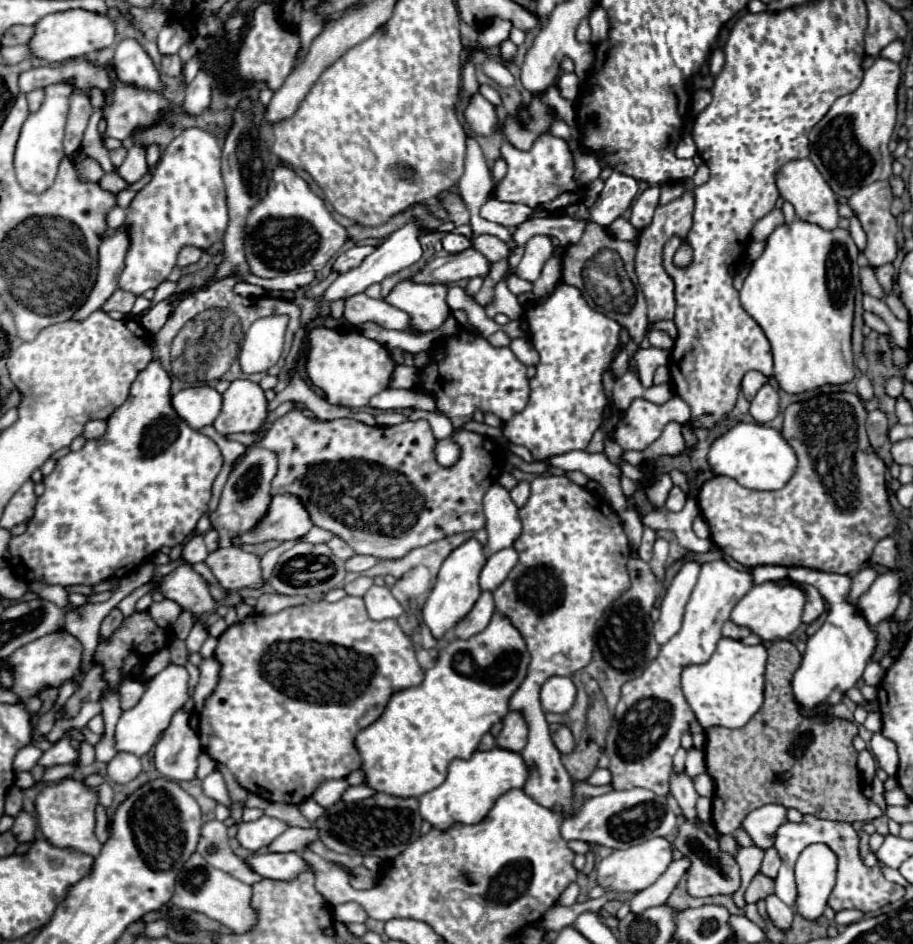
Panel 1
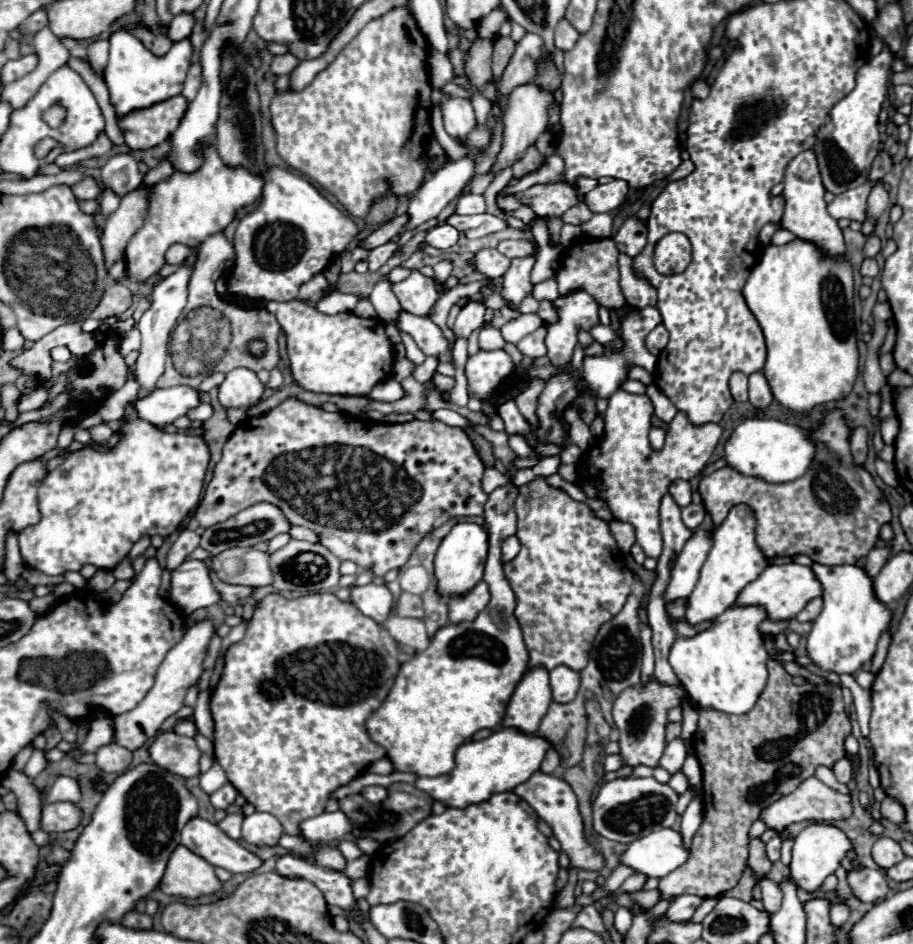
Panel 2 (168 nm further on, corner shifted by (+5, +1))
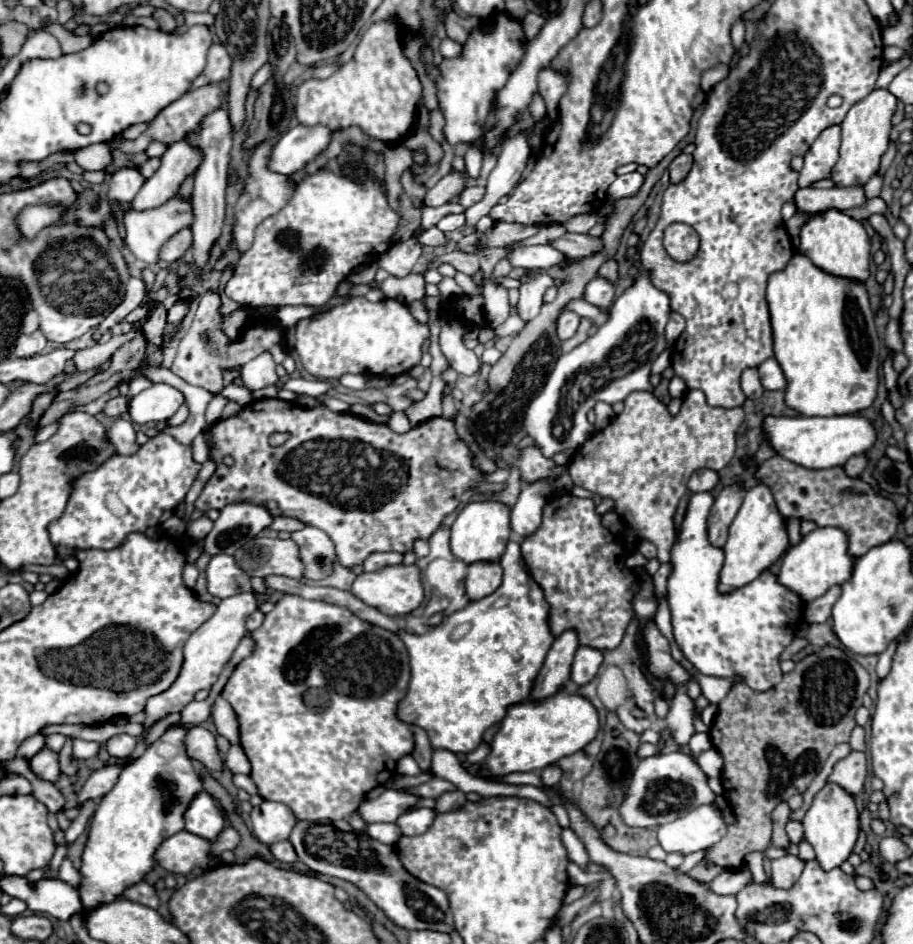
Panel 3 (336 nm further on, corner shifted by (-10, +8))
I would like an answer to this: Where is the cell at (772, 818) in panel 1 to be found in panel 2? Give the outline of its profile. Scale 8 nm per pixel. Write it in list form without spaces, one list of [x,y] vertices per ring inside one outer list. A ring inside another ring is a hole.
[[[812,776],[812,778],[804,780],[792,794],[782,796],[778,802],[764,808],[764,812],[760,812],[760,816],[758,816],[758,820],[762,820],[768,830],[782,832],[782,830],[786,830],[786,826],[790,826],[794,822],[802,822],[802,820],[830,820],[832,822],[832,820],[846,820],[850,816],[852,816],[850,796],[828,788],[824,782],[820,782],[818,778]]]

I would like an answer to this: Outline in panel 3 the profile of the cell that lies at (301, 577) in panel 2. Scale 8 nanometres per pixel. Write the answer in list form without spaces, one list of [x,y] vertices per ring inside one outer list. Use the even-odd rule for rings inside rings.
[[[303,527],[299,531],[293,531],[291,539],[299,545],[307,579],[319,581],[333,571],[333,561],[337,561],[337,555],[327,533],[317,527]]]

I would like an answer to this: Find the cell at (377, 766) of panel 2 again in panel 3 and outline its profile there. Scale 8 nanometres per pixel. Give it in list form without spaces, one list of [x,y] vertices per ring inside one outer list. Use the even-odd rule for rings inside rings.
[[[405,755],[405,757],[397,763],[397,773],[401,773],[401,775],[419,775],[421,769],[419,769],[419,765],[415,763],[415,759],[413,759],[411,755]]]

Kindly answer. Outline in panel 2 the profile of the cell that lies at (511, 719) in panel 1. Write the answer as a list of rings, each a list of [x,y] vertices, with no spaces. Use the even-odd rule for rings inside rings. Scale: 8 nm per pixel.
[[[544,668],[528,670],[518,682],[502,720],[502,728],[516,728],[524,734],[536,734],[542,716],[552,702],[548,672]]]

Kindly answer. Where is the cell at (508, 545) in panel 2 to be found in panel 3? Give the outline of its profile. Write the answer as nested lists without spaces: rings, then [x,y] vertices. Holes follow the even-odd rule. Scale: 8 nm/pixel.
[[[537,481],[525,485],[519,493],[519,499],[515,507],[511,509],[511,529],[519,537],[527,537],[537,531],[543,517],[543,505],[547,503],[547,497],[551,497],[551,485],[545,481]]]

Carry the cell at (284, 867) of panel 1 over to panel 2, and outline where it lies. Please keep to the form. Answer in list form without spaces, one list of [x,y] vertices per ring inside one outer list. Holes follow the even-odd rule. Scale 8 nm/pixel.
[[[192,818],[182,830],[182,844],[212,866],[230,870],[232,874],[252,874],[262,866],[262,858],[228,838],[216,824]]]

